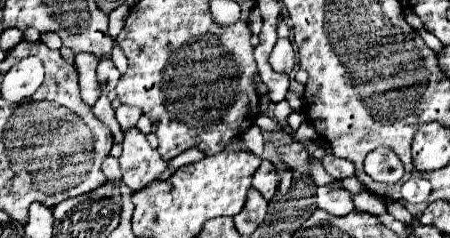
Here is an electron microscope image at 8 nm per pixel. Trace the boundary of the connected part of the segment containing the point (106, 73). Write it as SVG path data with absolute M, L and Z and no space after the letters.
M100 61L98 63L98 81L102 89L110 91L116 87L116 81L120 79L120 71L114 67L112 61Z

